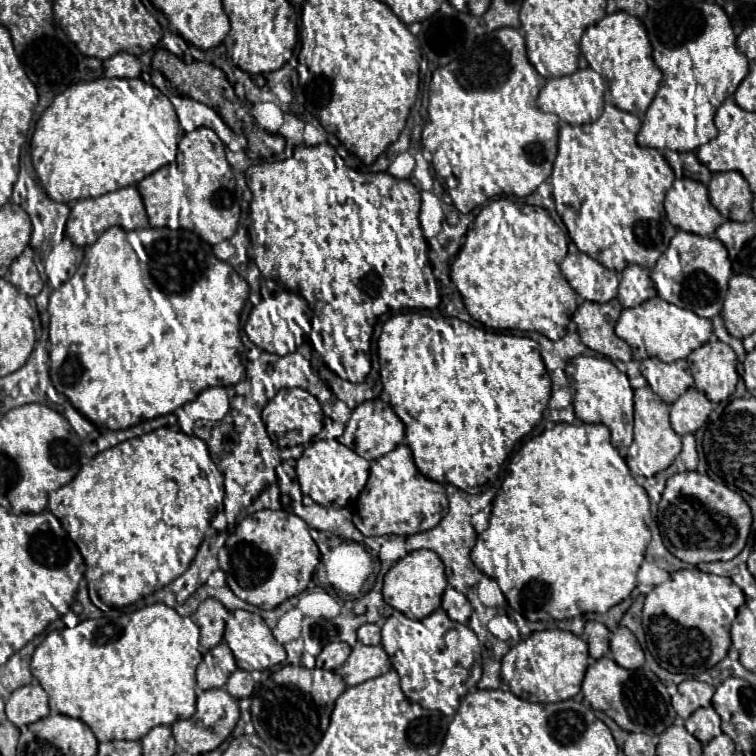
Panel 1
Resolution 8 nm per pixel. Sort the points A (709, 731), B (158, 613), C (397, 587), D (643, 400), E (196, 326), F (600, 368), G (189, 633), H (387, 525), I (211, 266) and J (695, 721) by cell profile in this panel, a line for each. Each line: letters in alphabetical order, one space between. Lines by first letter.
A J
B G
C
D
E I
F
H

